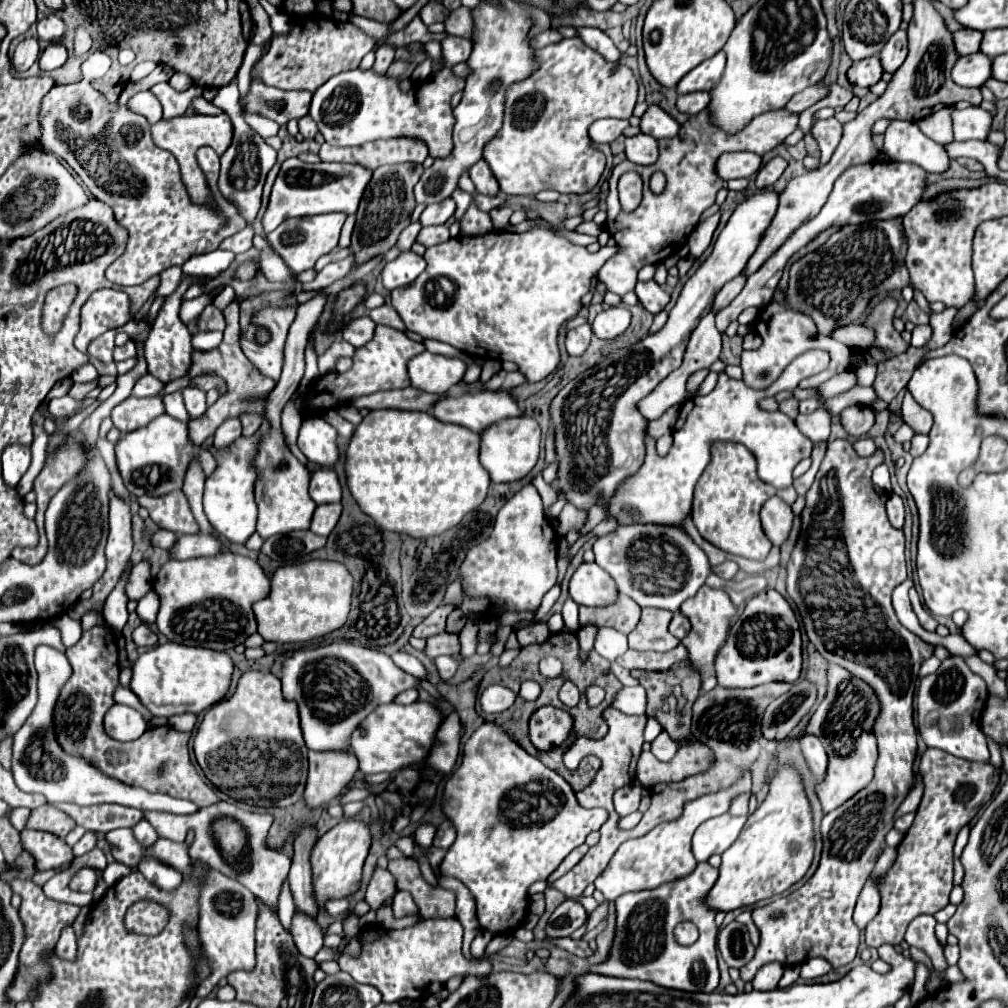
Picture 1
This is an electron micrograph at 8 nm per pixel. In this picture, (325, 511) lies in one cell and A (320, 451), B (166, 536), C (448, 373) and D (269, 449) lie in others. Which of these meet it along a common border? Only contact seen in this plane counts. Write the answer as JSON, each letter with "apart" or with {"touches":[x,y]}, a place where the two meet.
{"A":"apart","B":"apart","C":"apart","D":{"touches":[312,516]}}

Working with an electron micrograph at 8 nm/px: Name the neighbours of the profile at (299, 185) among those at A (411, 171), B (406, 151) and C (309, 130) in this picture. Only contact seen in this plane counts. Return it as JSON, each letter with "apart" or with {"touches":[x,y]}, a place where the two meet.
{"A":{"touches":[364,191]},"B":{"touches":[349,163]},"C":"apart"}

